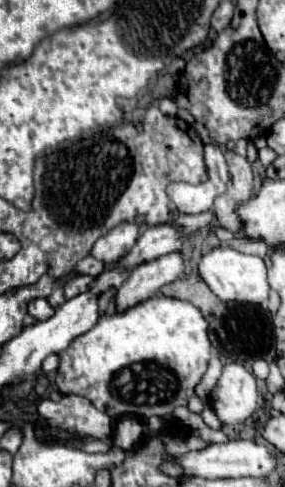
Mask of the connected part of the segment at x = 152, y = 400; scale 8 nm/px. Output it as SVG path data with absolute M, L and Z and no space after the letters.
M152 296L148 298L146 302L140 302L138 306L132 306L124 312L114 312L114 314L102 314L100 320L96 322L96 326L92 330L88 330L86 334L74 338L70 342L70 346L58 354L60 358L60 364L58 364L58 370L56 370L56 386L60 388L62 394L78 394L78 396L84 396L86 400L90 400L98 410L104 410L108 412L112 418L116 416L124 416L124 414L134 414L142 420L148 420L150 416L168 416L172 414L172 410L176 406L186 406L188 400L194 396L194 388L196 384L202 380L204 372L206 372L206 366L208 366L208 360L210 360L210 340L208 340L208 322L204 320L204 316L200 314L200 310L196 306L192 306L190 302L184 302L184 300L178 300L178 298L168 298L168 296Z

